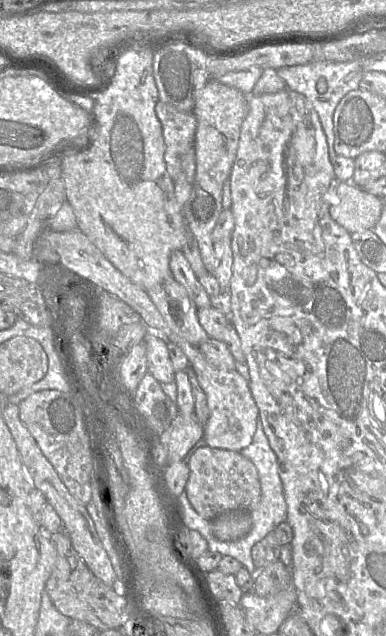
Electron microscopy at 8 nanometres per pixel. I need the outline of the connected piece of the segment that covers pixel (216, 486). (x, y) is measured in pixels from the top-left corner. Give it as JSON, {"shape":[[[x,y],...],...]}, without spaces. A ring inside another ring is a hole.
{"shape":[[[199,447],[191,455],[188,467],[189,477],[184,491],[191,506],[202,518],[212,521],[227,511],[252,511],[258,504],[261,489],[257,469],[240,452]]]}

